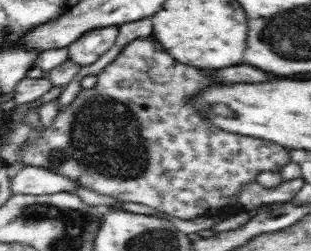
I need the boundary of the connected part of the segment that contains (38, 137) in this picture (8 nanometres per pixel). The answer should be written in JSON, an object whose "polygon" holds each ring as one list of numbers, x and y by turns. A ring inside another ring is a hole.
{"polygon":[[151,35,135,38,98,74,94,88,79,92,73,104,58,114,52,127,40,128,19,148,18,154,25,166,55,171,77,179,83,188,120,202,147,204,177,220,228,218,243,213,244,206,237,201,243,188,258,182,257,176,263,172,280,173,291,162,291,149,215,126,193,102,205,90,223,86,223,80,211,76,213,72,201,68,191,70,187,64,177,62]]}

